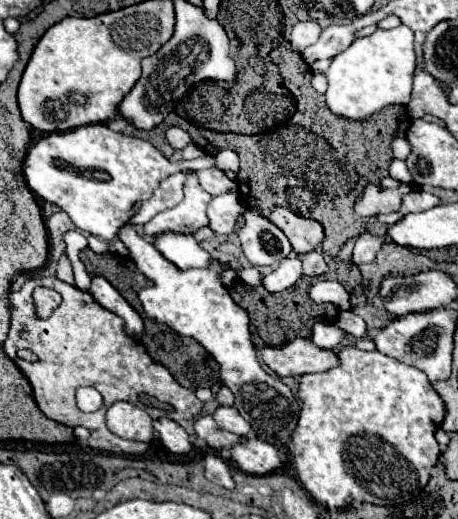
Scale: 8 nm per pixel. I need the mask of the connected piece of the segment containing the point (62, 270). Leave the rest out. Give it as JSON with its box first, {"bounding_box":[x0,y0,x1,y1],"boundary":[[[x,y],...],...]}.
{"bounding_box":[55,256,75,286],"boundary":[[[67,256],[59,258],[59,264],[57,264],[57,272],[55,272],[55,276],[57,276],[59,280],[63,280],[63,282],[67,282],[67,284],[73,284],[73,286],[75,286],[73,270],[71,270],[71,264],[69,264]]]}

